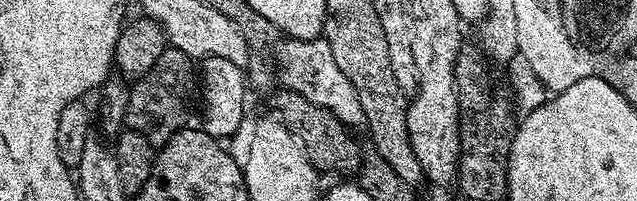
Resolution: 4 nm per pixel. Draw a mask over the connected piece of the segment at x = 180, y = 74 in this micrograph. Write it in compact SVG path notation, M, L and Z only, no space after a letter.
M166 48L155 60L147 73L132 83L128 91L129 99L125 109L124 125L147 136L154 148L165 145L178 130L186 125L185 117L189 114L189 89L195 86L195 62L181 50Z

